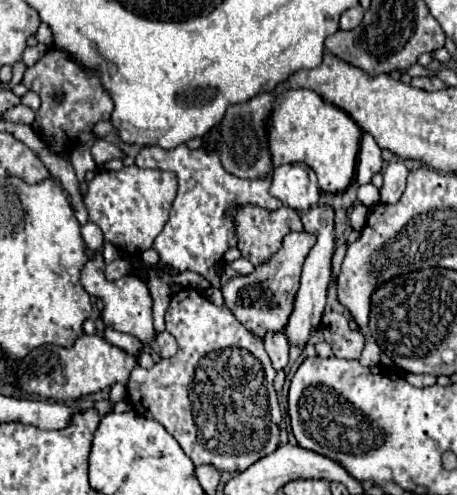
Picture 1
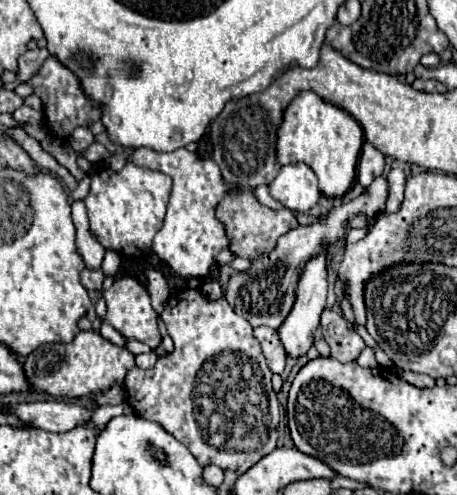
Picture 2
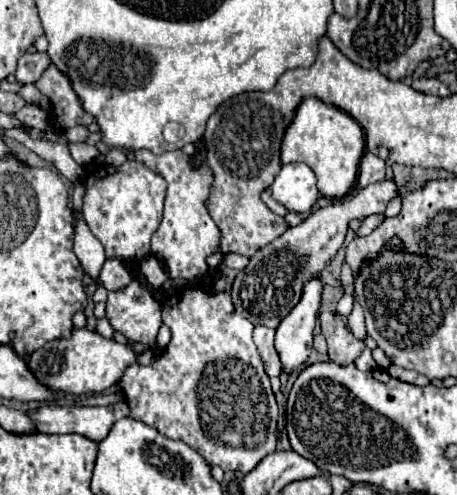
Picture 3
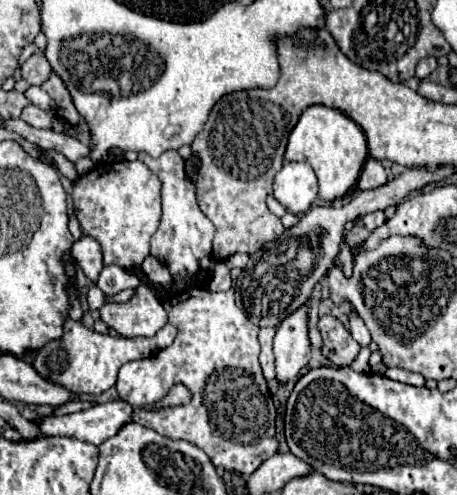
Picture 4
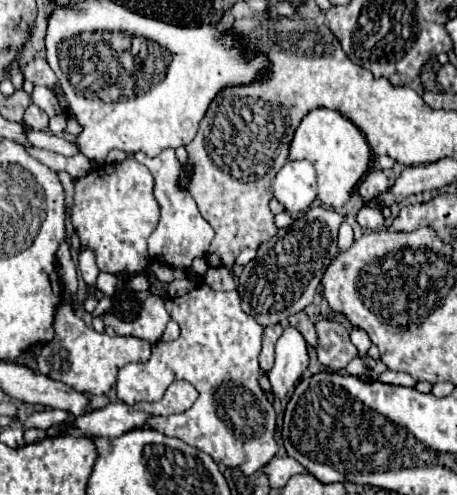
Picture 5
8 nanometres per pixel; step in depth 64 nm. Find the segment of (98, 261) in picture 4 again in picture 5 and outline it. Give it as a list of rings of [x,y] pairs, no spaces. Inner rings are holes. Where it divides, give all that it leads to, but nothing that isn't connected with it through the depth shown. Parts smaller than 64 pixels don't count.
[[[80,246],[80,252],[78,252],[78,270],[84,278],[84,282],[88,286],[94,286],[96,284],[96,278],[100,274],[98,266],[96,266],[96,254],[92,252],[92,248],[88,246]]]

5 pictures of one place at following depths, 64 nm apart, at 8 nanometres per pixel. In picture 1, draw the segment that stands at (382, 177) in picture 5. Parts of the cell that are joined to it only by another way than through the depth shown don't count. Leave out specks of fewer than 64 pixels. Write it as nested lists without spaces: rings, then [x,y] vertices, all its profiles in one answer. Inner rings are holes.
[[[364,132],[360,140],[360,154],[358,154],[358,166],[356,166],[356,182],[368,184],[376,172],[382,170],[382,156],[376,140],[372,134]]]

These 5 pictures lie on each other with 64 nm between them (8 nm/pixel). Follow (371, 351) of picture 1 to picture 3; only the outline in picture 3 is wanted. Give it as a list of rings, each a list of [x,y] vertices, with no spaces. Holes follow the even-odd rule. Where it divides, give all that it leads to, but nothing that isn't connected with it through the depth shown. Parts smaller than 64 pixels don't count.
[[[364,348],[362,350],[362,354],[356,358],[356,366],[360,370],[374,370],[376,368],[376,362],[374,362],[374,358],[370,354],[370,348]]]

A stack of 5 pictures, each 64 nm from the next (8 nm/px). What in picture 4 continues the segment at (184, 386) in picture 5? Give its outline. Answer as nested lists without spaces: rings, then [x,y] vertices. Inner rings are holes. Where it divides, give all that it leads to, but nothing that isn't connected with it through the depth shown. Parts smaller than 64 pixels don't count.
[[[176,384],[170,392],[168,392],[168,396],[162,400],[162,402],[158,402],[158,404],[147,405],[146,410],[158,410],[162,408],[162,406],[176,406],[176,404],[186,404],[186,402],[190,402],[190,392],[182,386],[182,384]]]

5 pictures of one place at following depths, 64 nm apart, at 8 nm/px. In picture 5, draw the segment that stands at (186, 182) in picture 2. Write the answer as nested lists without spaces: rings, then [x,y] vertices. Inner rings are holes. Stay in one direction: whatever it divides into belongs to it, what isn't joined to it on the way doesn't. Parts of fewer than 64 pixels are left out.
[[[164,150],[160,156],[156,158],[150,158],[146,156],[144,152],[136,152],[134,158],[144,164],[154,180],[156,180],[156,188],[154,188],[154,196],[160,204],[160,210],[162,210],[162,216],[160,216],[160,222],[156,226],[156,230],[152,232],[150,240],[148,240],[148,252],[150,252],[150,258],[166,264],[166,266],[172,266],[176,270],[188,270],[192,266],[192,260],[194,258],[200,258],[208,252],[208,246],[214,238],[214,230],[212,226],[198,214],[198,208],[196,203],[187,189],[181,188],[178,184],[178,178],[180,178],[180,172],[182,172],[182,166],[174,154],[174,150]]]

